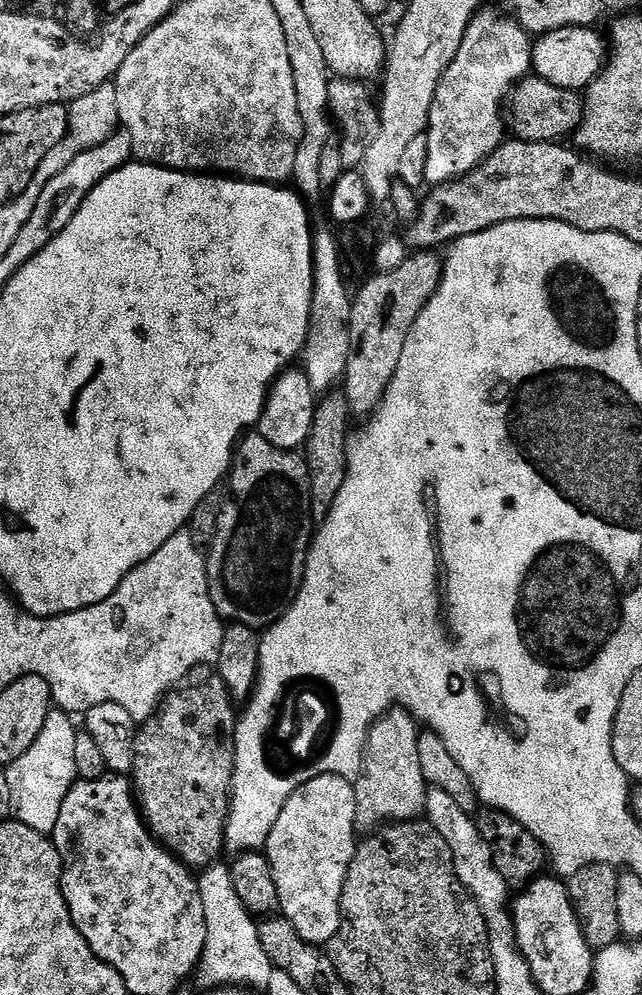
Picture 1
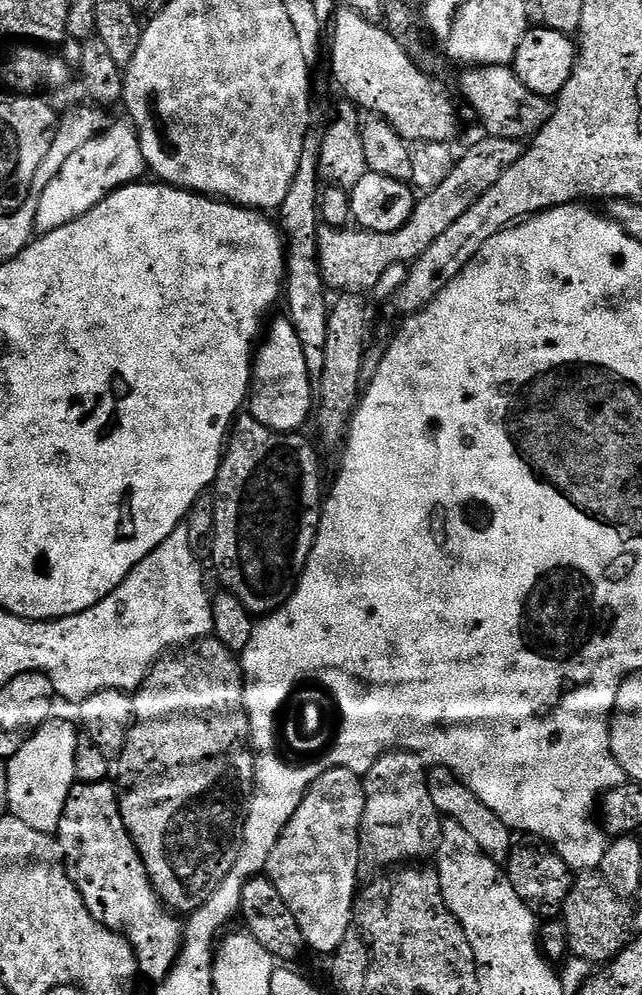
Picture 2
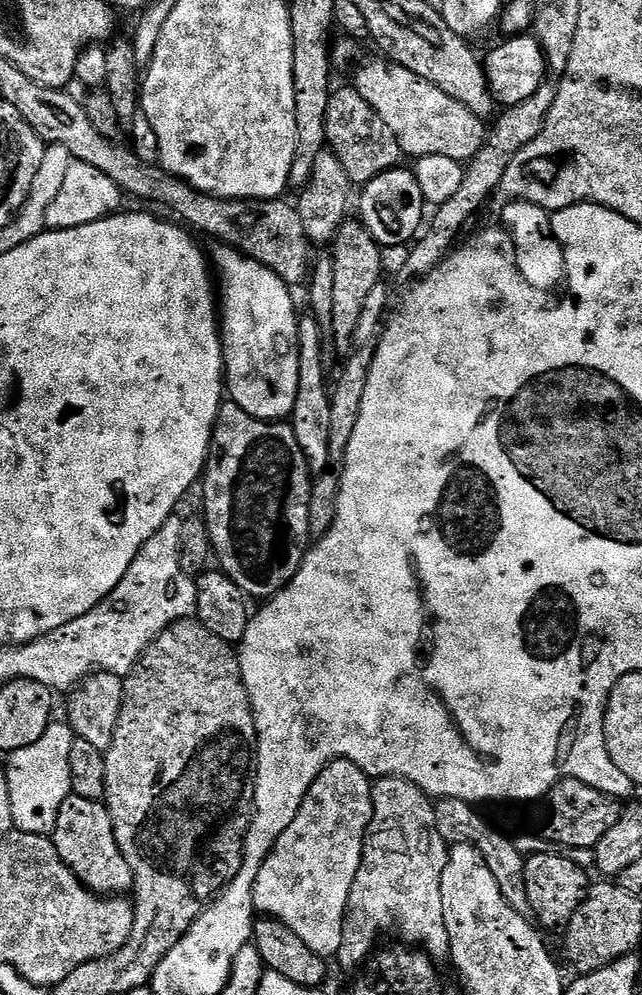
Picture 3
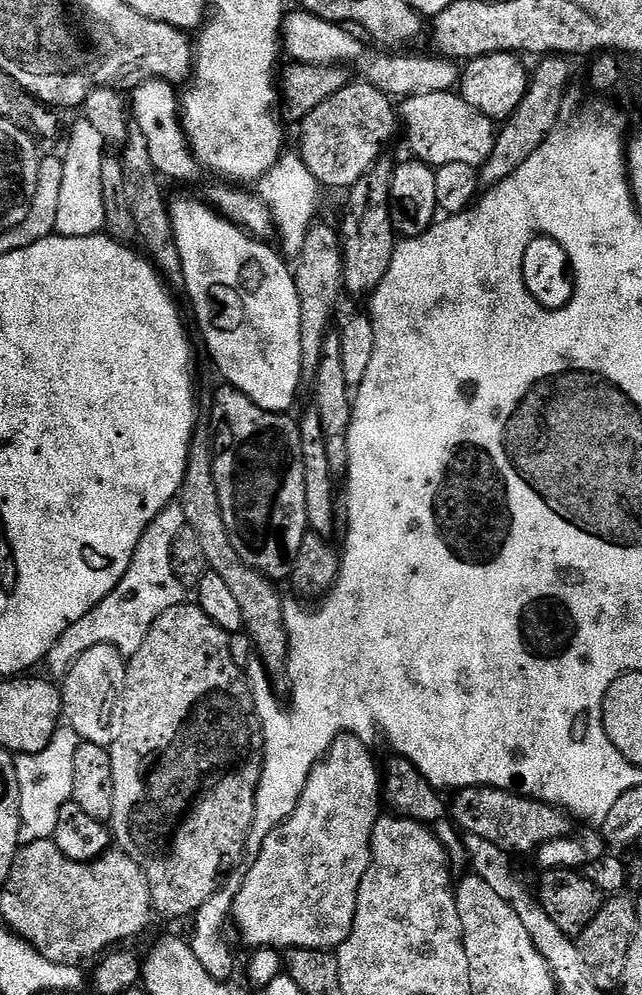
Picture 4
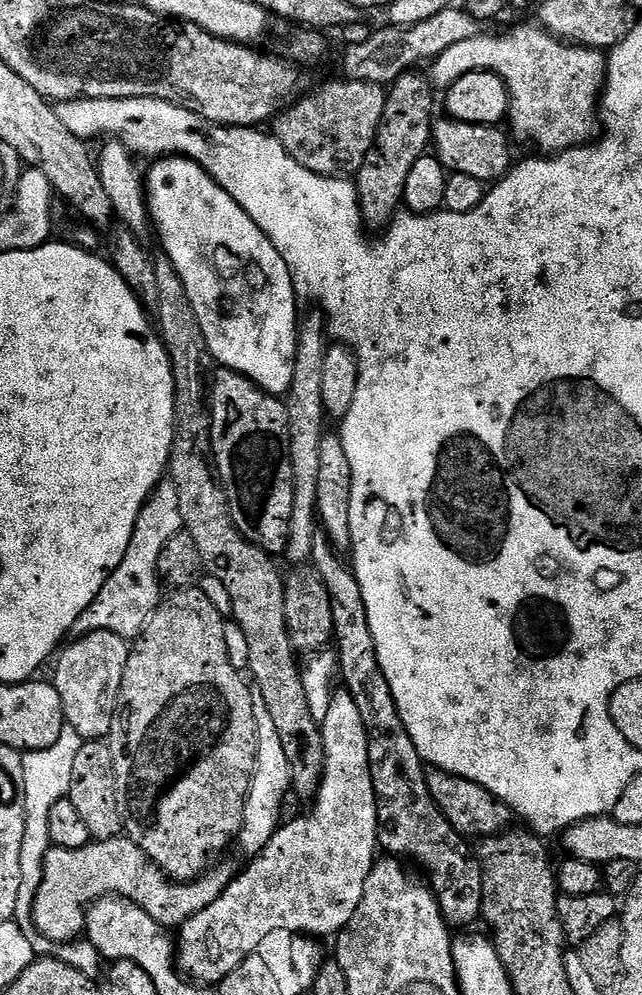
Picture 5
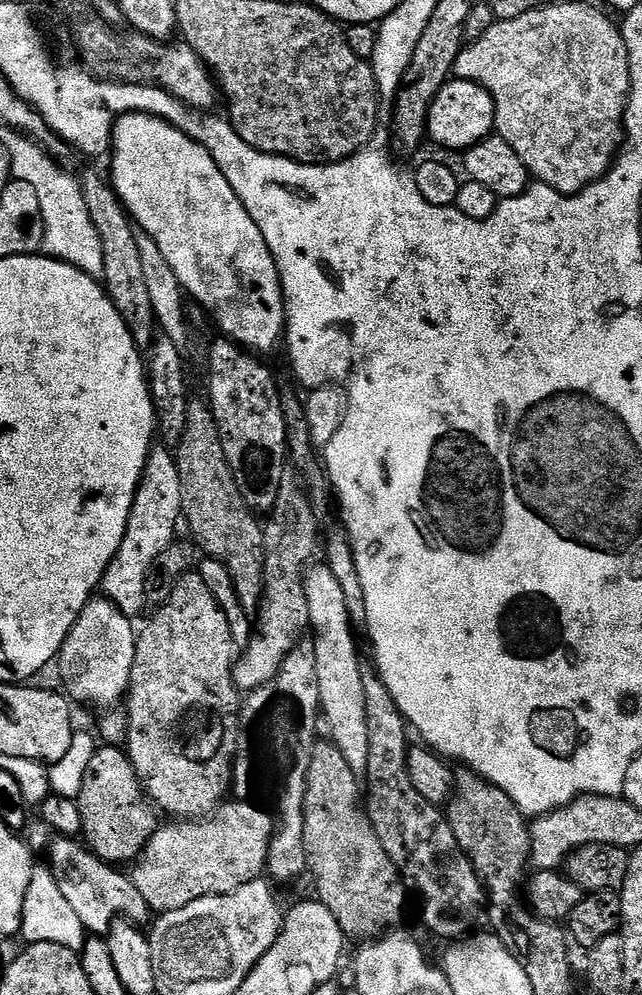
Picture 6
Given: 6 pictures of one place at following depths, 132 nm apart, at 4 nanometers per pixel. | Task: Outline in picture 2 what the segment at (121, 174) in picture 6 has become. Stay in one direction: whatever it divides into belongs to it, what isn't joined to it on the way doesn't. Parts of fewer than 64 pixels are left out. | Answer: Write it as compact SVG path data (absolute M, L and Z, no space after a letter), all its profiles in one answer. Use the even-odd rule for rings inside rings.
M280 318L267 325L254 352L252 362L252 386L248 390L247 411L262 426L275 432L295 433L304 423L309 423L314 412L314 382L306 370L306 358L302 354L302 342L294 334L294 326Z

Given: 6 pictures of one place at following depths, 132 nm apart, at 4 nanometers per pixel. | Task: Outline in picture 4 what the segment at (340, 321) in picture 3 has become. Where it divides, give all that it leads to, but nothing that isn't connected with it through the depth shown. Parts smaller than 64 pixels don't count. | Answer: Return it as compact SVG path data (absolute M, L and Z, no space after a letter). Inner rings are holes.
M388 158L381 159L359 180L353 188L347 189L348 213L338 224L344 254L344 286L349 293L367 297L386 278L394 250L398 243L398 233L392 227L392 199L390 186L394 164Z

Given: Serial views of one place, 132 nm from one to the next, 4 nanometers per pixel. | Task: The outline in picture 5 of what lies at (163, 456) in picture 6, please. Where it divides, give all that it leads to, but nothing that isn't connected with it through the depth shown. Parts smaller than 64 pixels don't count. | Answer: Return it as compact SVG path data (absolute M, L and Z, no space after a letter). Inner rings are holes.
M165 478L156 485L156 489L142 506L122 562L112 571L102 590L98 590L98 598L94 598L94 602L90 602L90 606L86 606L86 610L78 618L74 629L77 637L91 632L113 632L125 638L139 637L148 625L149 618L162 603L158 560L162 558L166 542L170 542L170 538L174 538L174 534L182 531L183 527L182 506L178 506L176 483Z

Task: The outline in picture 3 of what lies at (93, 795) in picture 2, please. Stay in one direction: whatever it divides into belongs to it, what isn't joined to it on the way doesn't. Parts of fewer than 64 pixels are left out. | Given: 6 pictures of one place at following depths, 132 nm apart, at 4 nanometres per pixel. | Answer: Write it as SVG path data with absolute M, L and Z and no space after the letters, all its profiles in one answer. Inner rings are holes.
M68 796L66 802L62 802L62 810L58 810L58 822L50 839L62 862L66 862L69 870L97 896L120 898L133 891L130 862L126 862L122 850L118 850L107 804L81 796Z

